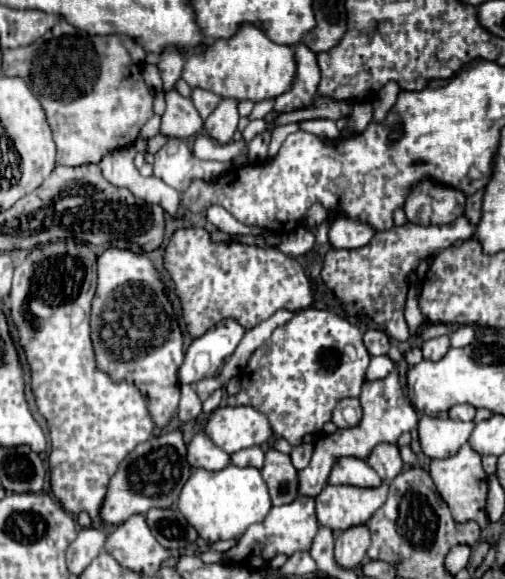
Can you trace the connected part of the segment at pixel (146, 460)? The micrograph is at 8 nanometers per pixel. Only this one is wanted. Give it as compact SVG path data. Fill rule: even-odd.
M176 429L172 433L162 433L154 439L148 439L148 443L136 445L136 449L128 453L108 483L104 507L100 507L102 523L118 525L134 513L148 513L154 507L170 507L178 499L190 473L192 467L186 461L186 443L182 431Z

